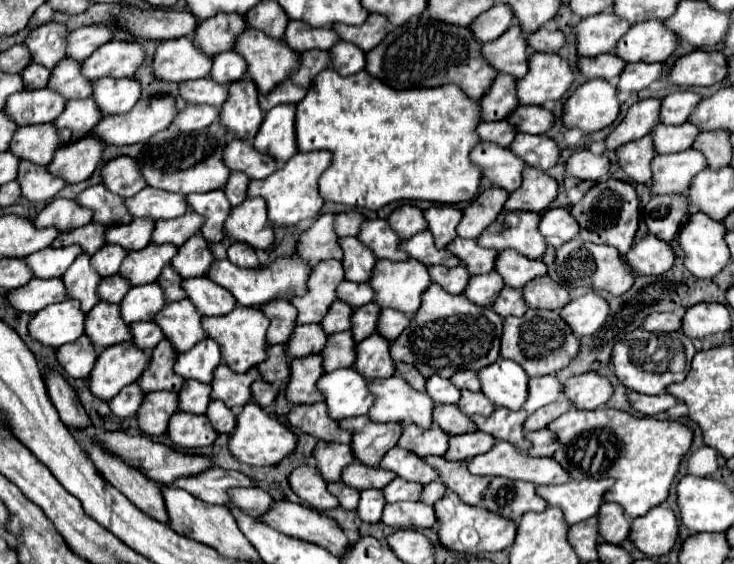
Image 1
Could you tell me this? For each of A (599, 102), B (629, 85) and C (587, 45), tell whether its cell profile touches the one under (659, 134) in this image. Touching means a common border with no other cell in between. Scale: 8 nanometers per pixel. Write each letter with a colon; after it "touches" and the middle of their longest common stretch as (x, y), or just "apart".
A: apart
B: apart
C: apart

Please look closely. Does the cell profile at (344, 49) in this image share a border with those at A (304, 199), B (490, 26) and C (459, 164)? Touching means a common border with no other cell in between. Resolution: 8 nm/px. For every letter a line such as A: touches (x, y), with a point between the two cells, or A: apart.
A: apart
B: apart
C: touches (341, 74)

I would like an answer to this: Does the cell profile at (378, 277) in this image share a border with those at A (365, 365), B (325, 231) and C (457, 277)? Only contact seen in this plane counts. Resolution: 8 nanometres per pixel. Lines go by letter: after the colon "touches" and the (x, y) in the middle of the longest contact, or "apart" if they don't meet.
A: apart
B: apart
C: touches (430, 274)

